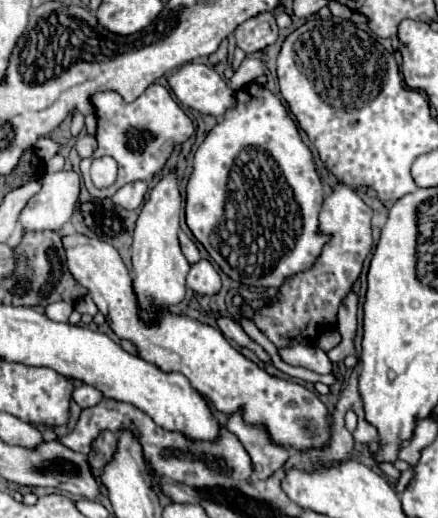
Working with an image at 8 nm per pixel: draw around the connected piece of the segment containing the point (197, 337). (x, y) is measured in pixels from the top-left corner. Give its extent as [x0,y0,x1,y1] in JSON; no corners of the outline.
[61,234,329,448]

